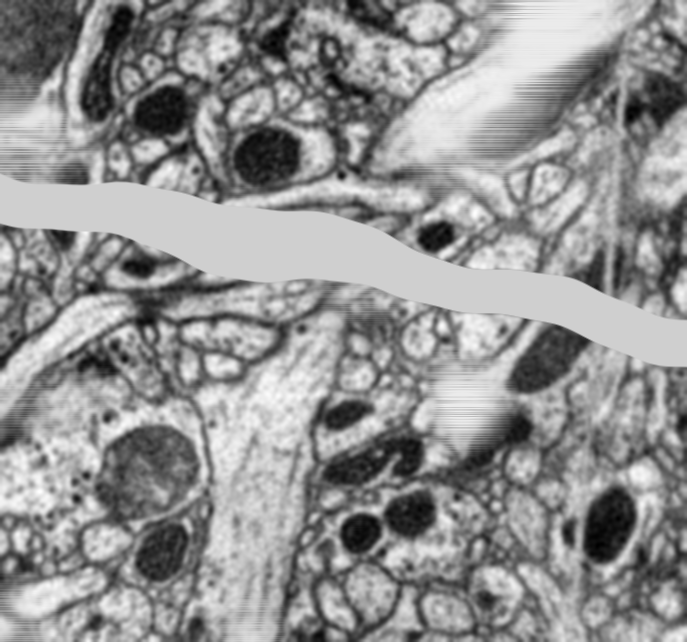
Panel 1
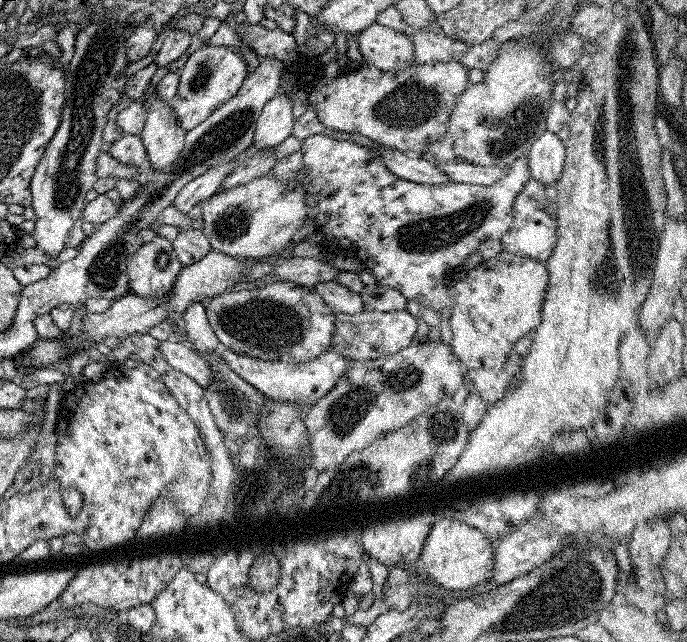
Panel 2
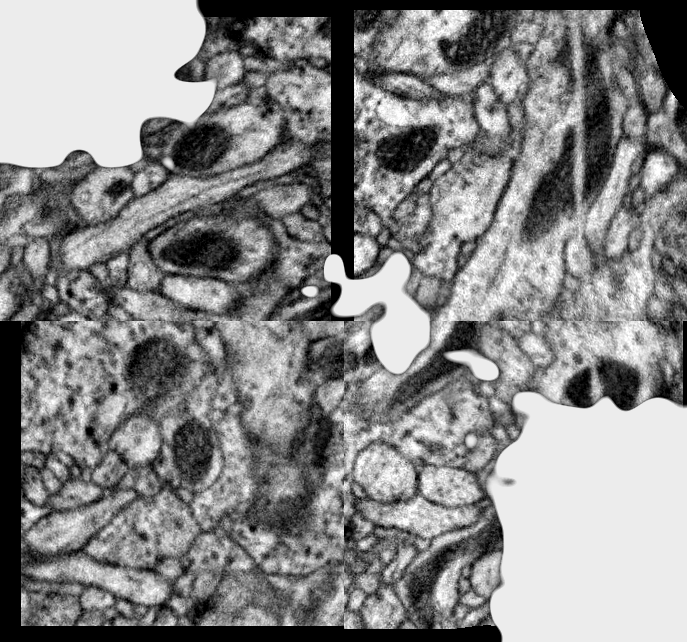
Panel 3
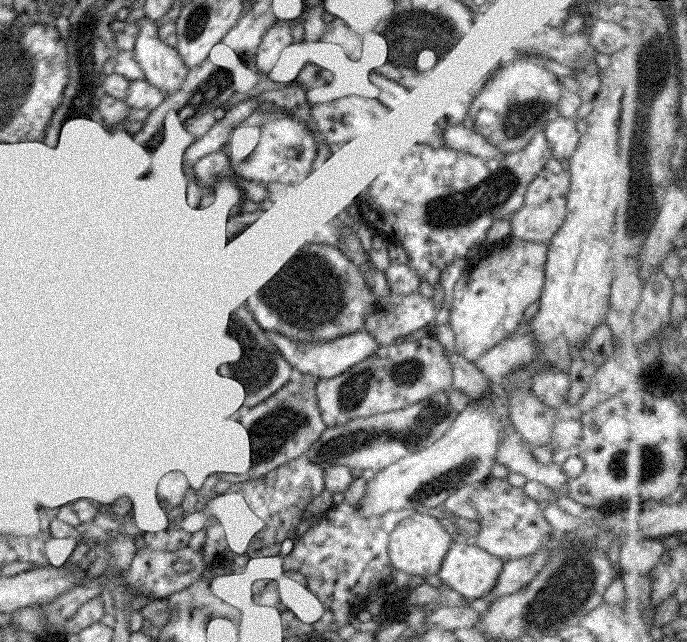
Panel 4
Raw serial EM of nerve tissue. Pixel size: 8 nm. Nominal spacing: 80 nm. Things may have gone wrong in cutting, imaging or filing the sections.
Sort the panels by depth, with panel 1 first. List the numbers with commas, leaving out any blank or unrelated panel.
1, 3, 2, 4

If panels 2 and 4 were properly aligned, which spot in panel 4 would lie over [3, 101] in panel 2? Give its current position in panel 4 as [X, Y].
[5, 51]

